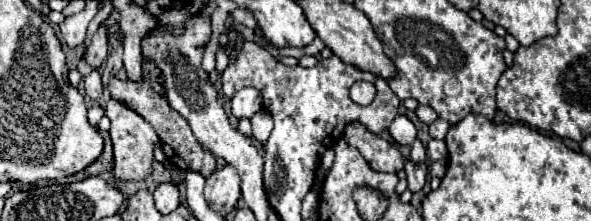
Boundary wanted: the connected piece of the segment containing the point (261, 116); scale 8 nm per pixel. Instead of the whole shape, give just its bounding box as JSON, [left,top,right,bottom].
[250,110,274,144]

